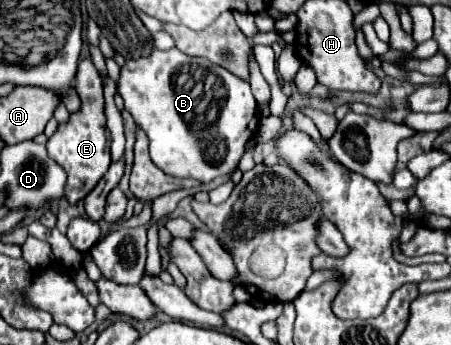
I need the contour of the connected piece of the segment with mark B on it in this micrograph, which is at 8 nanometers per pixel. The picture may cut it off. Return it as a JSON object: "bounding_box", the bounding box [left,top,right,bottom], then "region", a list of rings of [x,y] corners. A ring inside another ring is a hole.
{"bounding_box":[118,47,258,183],"region":[[[176,47],[168,51],[152,49],[148,57],[126,59],[120,69],[118,93],[136,125],[148,135],[152,161],[172,177],[192,177],[210,183],[212,179],[230,173],[238,167],[238,161],[244,155],[244,145],[258,127],[258,105],[248,81],[228,73],[228,69],[208,59],[188,57]]]}

